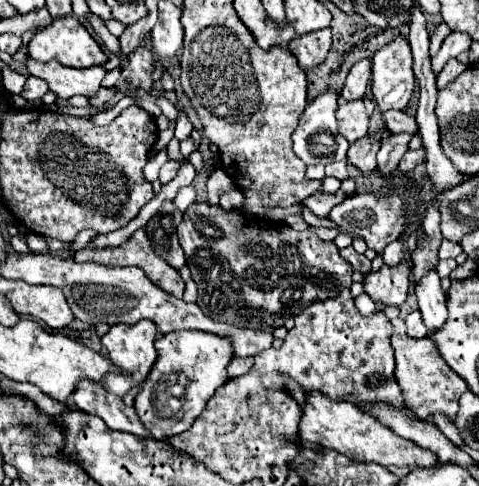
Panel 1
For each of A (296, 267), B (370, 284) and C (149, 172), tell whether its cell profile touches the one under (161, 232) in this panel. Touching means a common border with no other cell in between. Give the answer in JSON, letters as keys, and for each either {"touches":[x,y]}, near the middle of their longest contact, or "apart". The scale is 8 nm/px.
{"A":{"touches":[178,239]},"B":"apart","C":"apart"}

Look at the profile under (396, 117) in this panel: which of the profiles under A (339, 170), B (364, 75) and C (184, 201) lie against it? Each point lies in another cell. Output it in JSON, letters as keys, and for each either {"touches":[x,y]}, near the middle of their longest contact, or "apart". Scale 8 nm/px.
{"A":"apart","B":"apart","C":"apart"}

